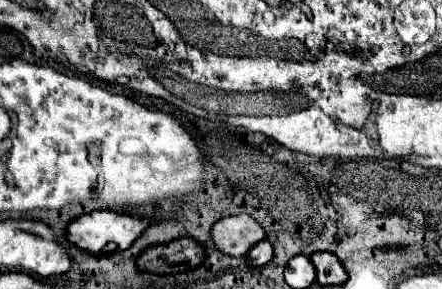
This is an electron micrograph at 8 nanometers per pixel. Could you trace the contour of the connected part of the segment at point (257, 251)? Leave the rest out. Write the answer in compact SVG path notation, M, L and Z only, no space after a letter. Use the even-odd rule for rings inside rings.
M261 240L259 244L255 244L249 252L247 252L247 260L253 266L263 266L273 258L273 246L269 244L269 240Z

